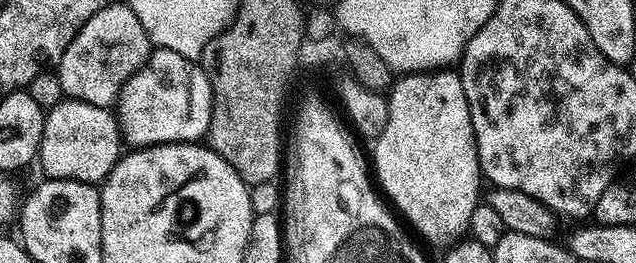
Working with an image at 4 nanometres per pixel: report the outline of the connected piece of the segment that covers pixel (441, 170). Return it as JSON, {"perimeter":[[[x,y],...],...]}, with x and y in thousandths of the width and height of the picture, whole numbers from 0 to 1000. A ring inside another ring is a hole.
{"perimeter":[[[708,259],[634,285],[616,319],[608,403],[612,468],[605,468],[605,498],[599,498],[599,513],[586,536],[586,658],[594,715],[605,749],[608,730],[607,760],[626,798],[631,825],[634,806],[632,837],[642,859],[646,852],[675,928],[708,939],[736,882],[737,833],[744,833],[744,802],[756,772],[756,646],[744,513],[744,452],[737,437],[737,376],[731,376],[731,331],[725,331],[720,274]]]}

